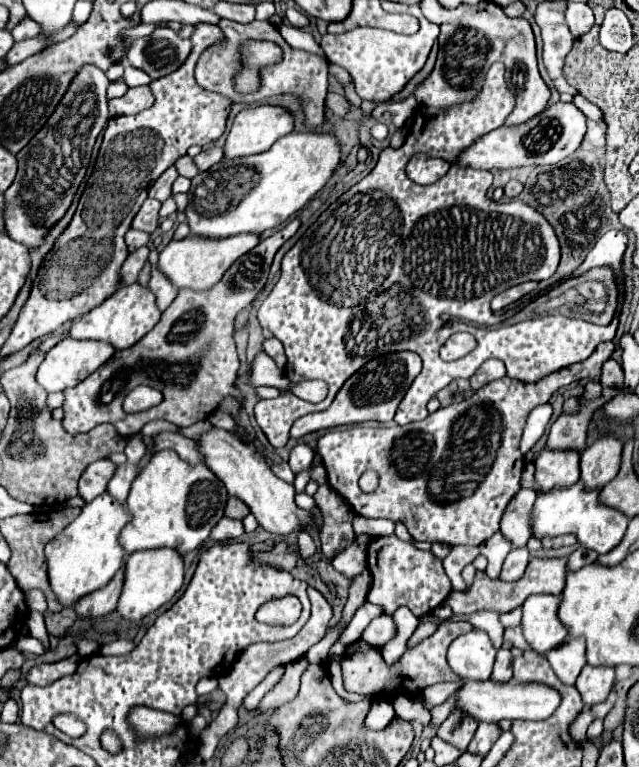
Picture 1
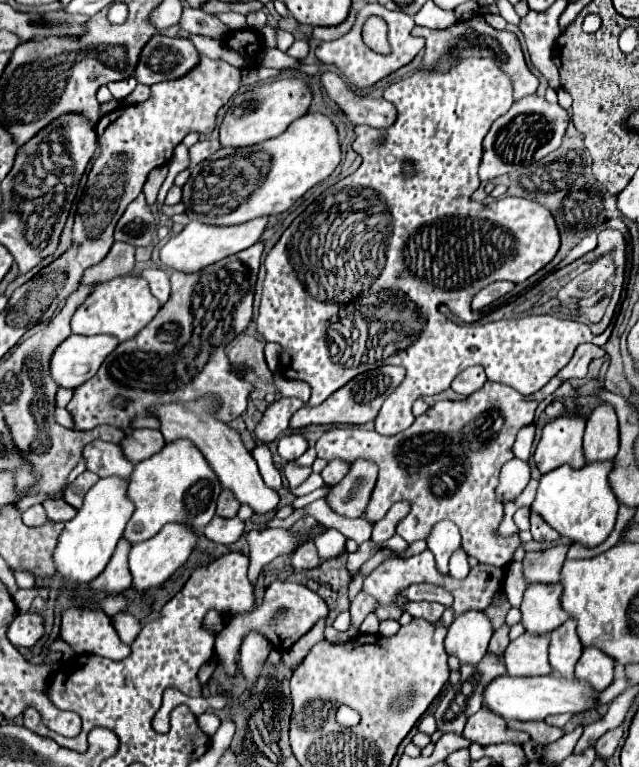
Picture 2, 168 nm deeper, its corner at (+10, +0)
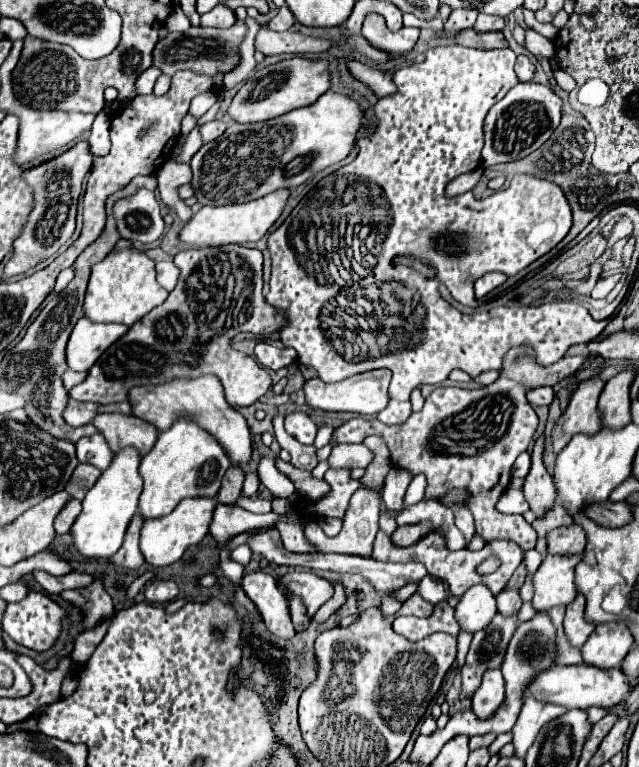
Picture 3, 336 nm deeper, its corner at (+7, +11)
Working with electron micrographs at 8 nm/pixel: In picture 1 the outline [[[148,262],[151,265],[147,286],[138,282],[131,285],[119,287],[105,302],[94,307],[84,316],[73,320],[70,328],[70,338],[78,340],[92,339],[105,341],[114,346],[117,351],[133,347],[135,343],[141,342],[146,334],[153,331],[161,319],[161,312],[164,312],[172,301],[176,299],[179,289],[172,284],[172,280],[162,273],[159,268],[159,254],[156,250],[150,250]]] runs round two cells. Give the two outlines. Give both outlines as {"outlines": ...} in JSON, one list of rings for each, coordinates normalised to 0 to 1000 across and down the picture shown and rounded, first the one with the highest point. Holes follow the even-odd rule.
{"outlines":[[[[235,326],[232,342],[236,346],[233,364],[230,364],[230,374],[244,386],[244,395],[247,403],[257,407],[269,392],[275,390],[280,377],[269,370],[269,365],[263,364],[261,359],[254,356],[249,349],[249,331],[244,326]]],[[[216,368],[205,372],[186,374],[164,394],[147,400],[131,412],[114,417],[110,428],[110,441],[122,443],[144,442],[164,445],[178,451],[183,458],[208,452],[211,447],[221,446],[228,435],[239,432],[252,416],[252,405],[244,395],[244,386],[235,375],[219,372]]]]}

